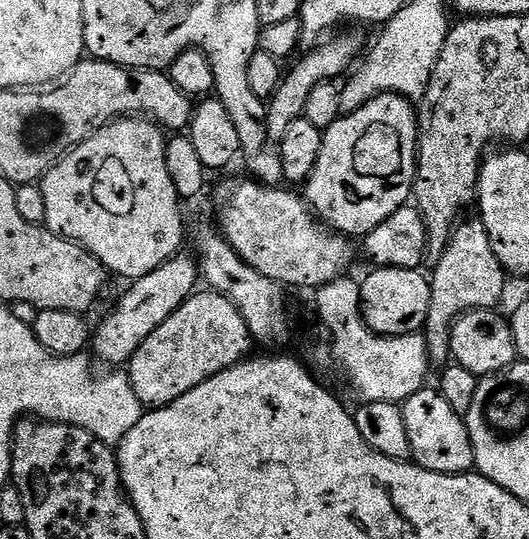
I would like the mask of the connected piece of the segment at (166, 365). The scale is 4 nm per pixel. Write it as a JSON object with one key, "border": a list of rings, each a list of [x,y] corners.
{"border":[[[199,290],[173,314],[169,314],[169,318],[165,318],[165,322],[161,322],[161,326],[157,326],[157,330],[153,330],[149,338],[145,338],[145,342],[141,342],[141,346],[129,361],[131,385],[139,401],[148,409],[166,408],[177,398],[189,394],[189,390],[204,384],[209,378],[248,359],[252,352],[251,331],[245,318],[241,318],[237,306],[233,306],[221,294],[210,290]]]}

